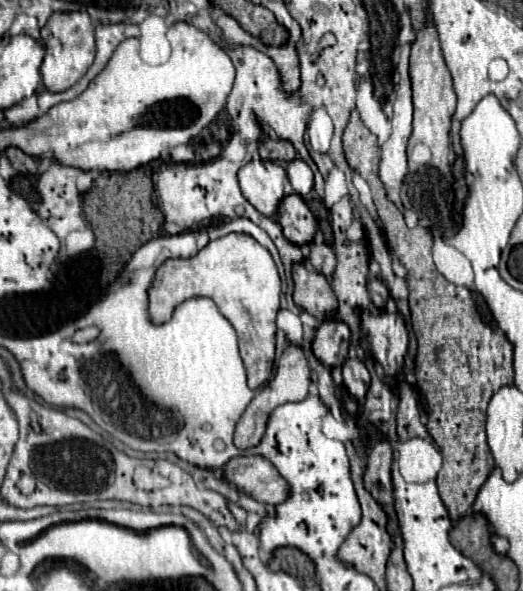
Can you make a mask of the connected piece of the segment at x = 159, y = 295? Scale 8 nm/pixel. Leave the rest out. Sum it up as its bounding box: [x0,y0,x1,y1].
[148,233,280,389]

